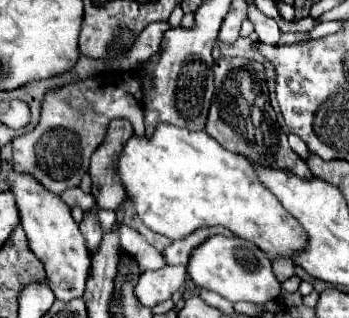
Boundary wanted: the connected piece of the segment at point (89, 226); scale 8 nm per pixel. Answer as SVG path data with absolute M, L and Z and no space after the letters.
M87 210L87 212L85 212L83 222L79 224L79 228L81 228L81 234L83 234L85 242L87 242L89 252L93 254L93 252L97 250L97 246L101 244L101 238L103 238L103 230L101 230L101 226L99 226L97 216L95 216L93 210Z

